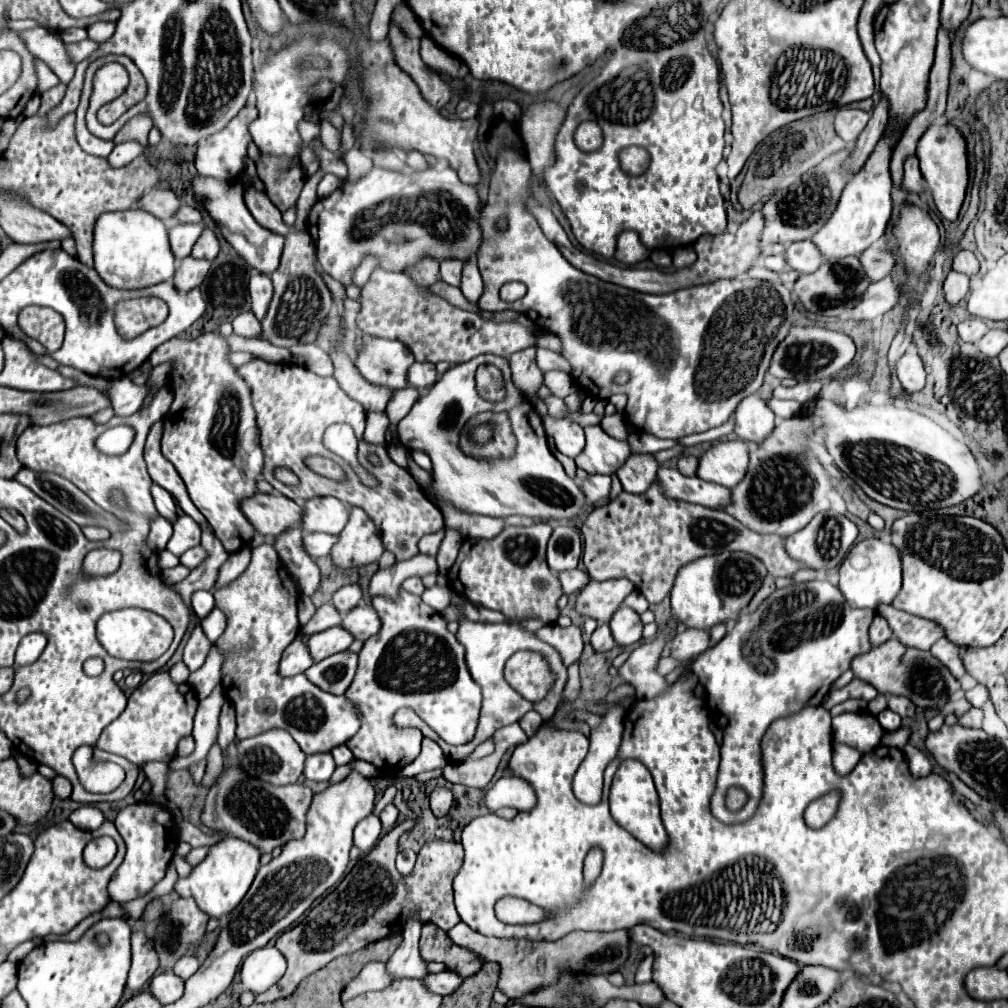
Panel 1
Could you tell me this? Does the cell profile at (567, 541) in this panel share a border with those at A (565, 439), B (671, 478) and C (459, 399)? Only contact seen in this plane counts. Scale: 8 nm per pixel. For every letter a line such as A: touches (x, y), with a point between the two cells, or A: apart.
A: apart
B: apart
C: touches (564, 522)

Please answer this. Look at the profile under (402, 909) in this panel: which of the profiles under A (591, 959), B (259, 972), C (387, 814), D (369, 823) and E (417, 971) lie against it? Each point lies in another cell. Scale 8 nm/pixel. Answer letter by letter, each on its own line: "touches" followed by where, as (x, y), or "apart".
A: touches (453, 926)
B: touches (282, 975)
C: touches (392, 827)
D: touches (374, 845)
E: touches (408, 919)

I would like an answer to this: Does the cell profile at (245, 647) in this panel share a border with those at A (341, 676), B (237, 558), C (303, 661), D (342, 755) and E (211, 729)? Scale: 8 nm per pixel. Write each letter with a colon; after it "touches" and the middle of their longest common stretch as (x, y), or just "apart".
A: touches (320, 687)
B: touches (241, 574)
C: touches (280, 659)
D: touches (335, 747)
E: touches (224, 691)

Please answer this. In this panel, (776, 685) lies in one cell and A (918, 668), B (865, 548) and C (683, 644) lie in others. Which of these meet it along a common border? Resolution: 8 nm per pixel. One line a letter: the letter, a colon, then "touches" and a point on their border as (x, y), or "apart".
A: touches (859, 655)
B: touches (852, 605)
C: touches (701, 652)

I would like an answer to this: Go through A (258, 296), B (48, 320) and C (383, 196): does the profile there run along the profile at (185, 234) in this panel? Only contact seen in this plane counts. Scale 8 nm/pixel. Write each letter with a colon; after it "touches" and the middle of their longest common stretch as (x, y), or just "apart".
A: apart
B: apart
C: apart

